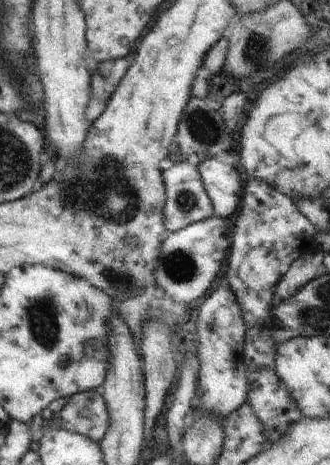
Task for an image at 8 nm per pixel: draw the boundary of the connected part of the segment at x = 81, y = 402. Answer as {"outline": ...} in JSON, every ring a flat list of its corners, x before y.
{"outline":[[92,389,68,397,67,405,55,413,50,423,54,427,62,427,102,442,108,432,110,419,102,393,99,389]]}

